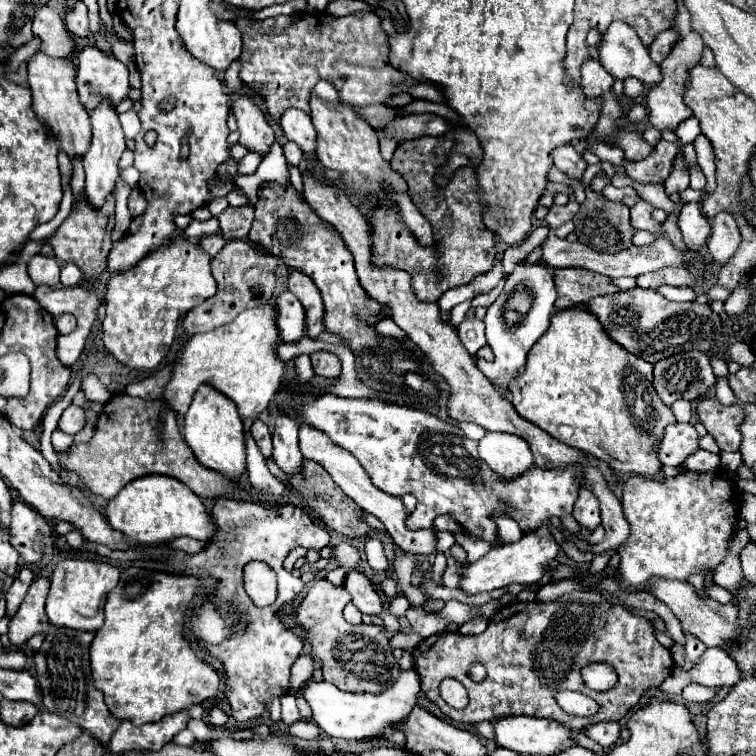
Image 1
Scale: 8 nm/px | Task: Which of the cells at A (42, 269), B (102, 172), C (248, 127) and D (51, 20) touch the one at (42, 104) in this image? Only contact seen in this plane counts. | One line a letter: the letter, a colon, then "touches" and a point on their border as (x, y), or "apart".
A: apart
B: touches (90, 133)
C: apart
D: touches (54, 58)

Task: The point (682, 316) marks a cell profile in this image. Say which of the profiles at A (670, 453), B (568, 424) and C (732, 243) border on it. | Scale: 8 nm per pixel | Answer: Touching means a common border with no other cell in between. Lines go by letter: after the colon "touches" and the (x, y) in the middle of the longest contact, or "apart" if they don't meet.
A: apart
B: touches (614, 339)
C: apart

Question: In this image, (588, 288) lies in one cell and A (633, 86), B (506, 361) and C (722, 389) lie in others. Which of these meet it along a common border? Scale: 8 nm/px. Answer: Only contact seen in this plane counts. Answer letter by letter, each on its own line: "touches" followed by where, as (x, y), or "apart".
A: apart
B: touches (555, 287)
C: apart

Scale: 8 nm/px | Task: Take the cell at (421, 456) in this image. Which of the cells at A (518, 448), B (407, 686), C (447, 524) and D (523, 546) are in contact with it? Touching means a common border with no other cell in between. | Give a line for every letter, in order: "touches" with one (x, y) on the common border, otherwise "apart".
A: touches (505, 478)
B: apart
C: touches (450, 516)
D: touches (537, 528)

